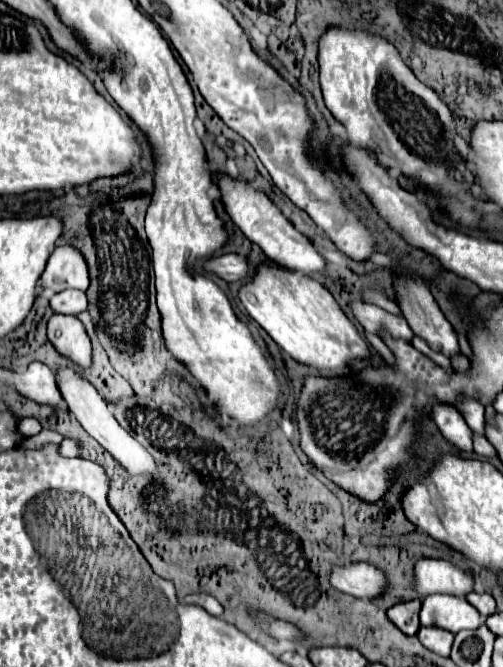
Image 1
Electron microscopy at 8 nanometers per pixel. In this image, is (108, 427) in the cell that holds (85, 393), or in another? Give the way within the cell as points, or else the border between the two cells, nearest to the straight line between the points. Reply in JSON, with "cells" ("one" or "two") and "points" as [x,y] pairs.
{"cells":"one","points":[[95,410]]}

